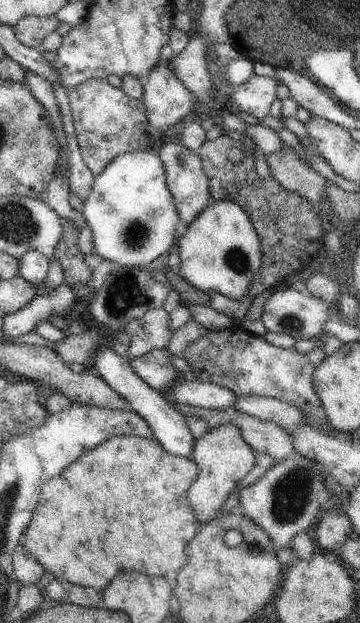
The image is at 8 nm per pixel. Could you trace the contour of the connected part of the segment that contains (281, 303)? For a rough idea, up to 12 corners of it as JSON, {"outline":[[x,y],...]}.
{"outline":[[292,287],[270,295],[261,320],[269,332],[319,337],[328,305]]}

